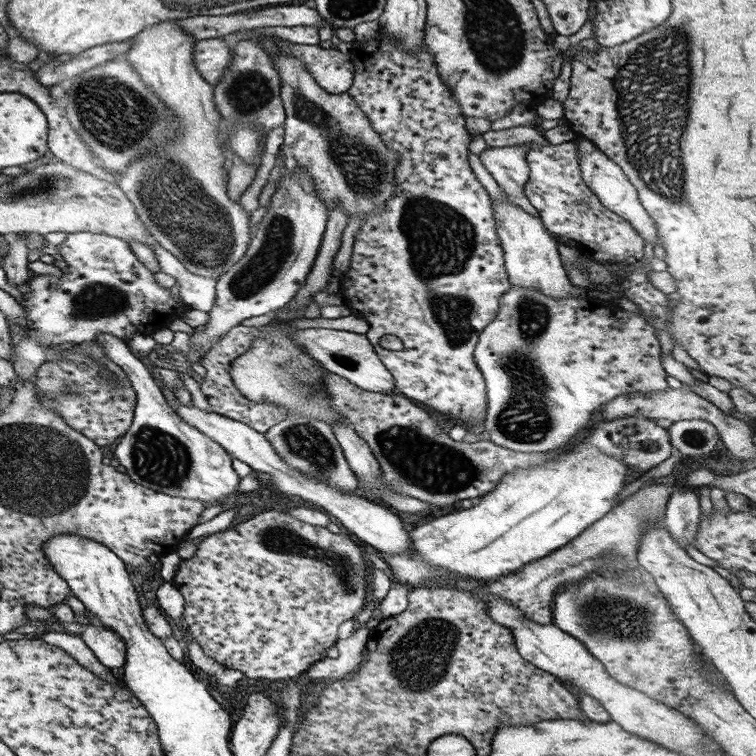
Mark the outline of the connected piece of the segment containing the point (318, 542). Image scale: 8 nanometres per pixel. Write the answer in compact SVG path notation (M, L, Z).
M264 511L244 522L235 521L234 524L223 532L208 533L198 545L189 559L183 559L178 564L177 570L171 579L173 588L183 597L183 612L181 622L186 624L186 629L205 656L215 662L233 668L244 674L245 678L265 678L265 680L283 680L283 678L296 678L303 675L306 670L318 660L324 659L325 651L334 646L337 640L337 626L345 620L354 619L364 608L368 600L371 567L367 567L363 548L347 537L347 532L331 533L326 527L305 524L299 519L291 517L285 511Z

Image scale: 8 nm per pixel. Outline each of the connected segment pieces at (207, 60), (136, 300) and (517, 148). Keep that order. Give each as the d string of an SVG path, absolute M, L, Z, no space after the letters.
M209 38L195 41L192 45L192 57L203 80L214 85L231 62L232 52L222 38Z
M90 232L69 233L54 252L60 254L65 261L65 268L61 270L62 276L56 278L51 275L32 275L25 282L27 289L21 292L21 300L15 300L23 310L23 318L28 322L28 326L20 328L18 324L7 321L11 333L12 353L16 354L11 364L17 380L30 381L37 368L47 360L45 354L50 346L93 341L97 333L112 334L124 340L134 334L150 336L155 330L167 327L169 322L181 320L183 313L190 309L174 289L159 287L155 283L153 273L135 259L128 243L119 238Z
M531 144L513 145L511 147L486 147L478 154L481 164L491 174L497 186L523 212L531 216L538 216L536 208L531 206L524 194L524 185L529 167L525 162L524 152Z

